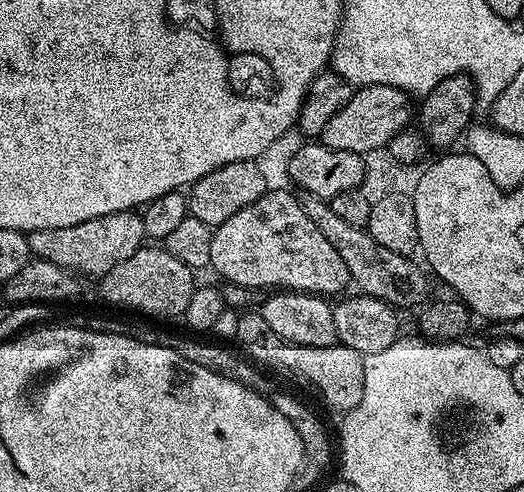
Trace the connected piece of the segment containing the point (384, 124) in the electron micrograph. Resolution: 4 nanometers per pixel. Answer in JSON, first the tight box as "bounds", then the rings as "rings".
{"bounds":[318,84,414,154],"rings":[[[366,84],[357,87],[352,93],[350,102],[326,122],[326,130],[318,138],[319,143],[330,146],[334,150],[350,150],[361,154],[387,149],[390,138],[398,134],[403,128],[409,127],[414,116],[414,108],[410,105],[408,93],[398,90],[394,86],[378,86]]]}

